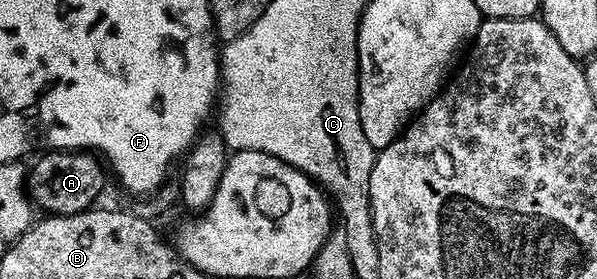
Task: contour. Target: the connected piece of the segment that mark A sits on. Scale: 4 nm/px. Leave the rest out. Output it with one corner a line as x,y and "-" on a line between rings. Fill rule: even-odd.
48,150
40,155
35,157
36,165
27,169
26,195
39,211
41,208
41,213
69,216
86,212
99,201
96,199
104,188
105,165
91,151

